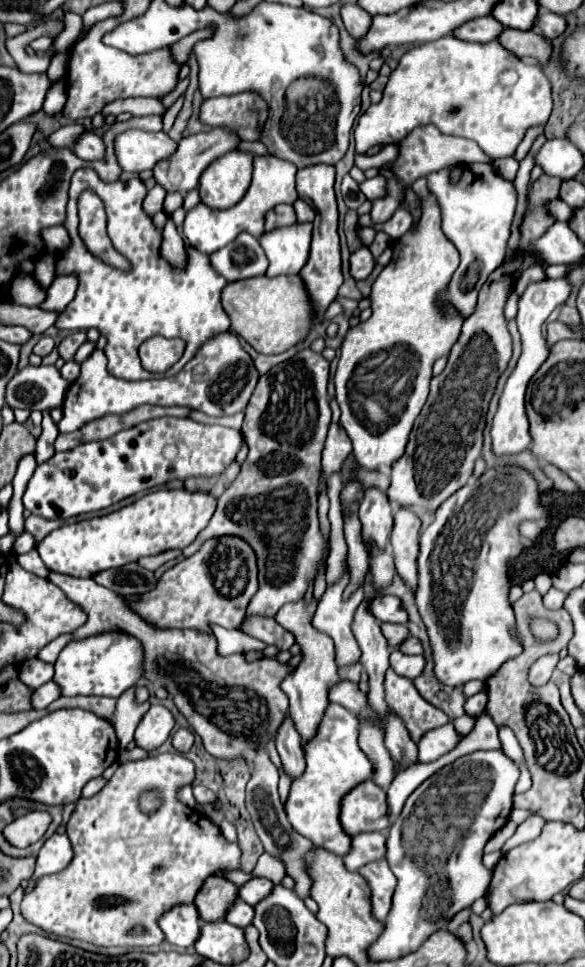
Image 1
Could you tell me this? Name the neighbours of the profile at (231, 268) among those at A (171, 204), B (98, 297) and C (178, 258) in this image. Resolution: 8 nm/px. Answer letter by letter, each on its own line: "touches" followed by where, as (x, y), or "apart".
A: apart
B: touches (216, 270)
C: apart

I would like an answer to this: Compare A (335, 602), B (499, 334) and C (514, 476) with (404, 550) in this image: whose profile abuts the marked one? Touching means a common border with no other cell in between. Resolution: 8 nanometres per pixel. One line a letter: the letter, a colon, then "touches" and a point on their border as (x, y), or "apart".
A: apart
B: touches (406, 506)
C: touches (417, 565)

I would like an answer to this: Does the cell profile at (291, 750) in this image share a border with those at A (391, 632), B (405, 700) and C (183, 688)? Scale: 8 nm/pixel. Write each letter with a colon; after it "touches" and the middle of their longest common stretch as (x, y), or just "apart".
A: apart
B: apart
C: touches (279, 727)

